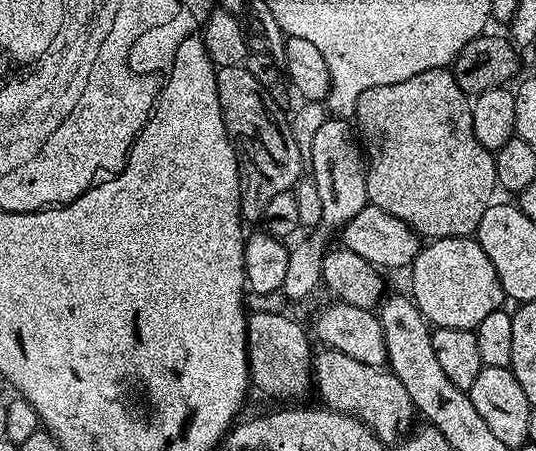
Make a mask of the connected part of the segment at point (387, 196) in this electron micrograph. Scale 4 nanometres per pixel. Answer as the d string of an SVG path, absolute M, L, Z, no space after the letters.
M444 67L433 71L421 71L421 75L413 75L413 79L401 79L401 83L369 87L369 91L361 91L361 99L357 99L353 121L357 126L362 148L365 150L367 200L370 204L376 205L381 211L385 211L397 219L401 219L423 239L471 237L474 234L475 228L481 223L481 215L485 215L487 208L496 200L497 171L495 170L495 155L492 150L481 147L481 143L477 143L477 135L473 135L471 101L468 94L463 93L461 87L457 87L457 79L450 68Z

